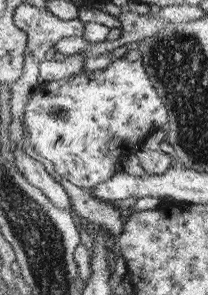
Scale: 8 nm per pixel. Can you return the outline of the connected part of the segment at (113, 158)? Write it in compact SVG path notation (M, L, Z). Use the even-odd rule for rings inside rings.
M124 56L113 59L106 68L85 70L61 80L43 83L32 91L25 107L23 130L29 132L31 143L27 146L53 163L54 170L75 187L97 187L121 171L125 156L137 154L144 141L169 123L168 108L154 87L141 59L133 62Z

